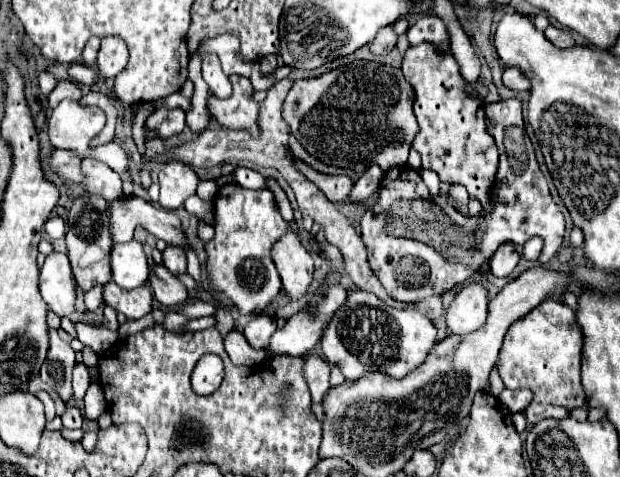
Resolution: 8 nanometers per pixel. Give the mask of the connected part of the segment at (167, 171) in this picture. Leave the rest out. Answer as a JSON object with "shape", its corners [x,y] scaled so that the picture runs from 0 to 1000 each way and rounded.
{"shape":[[[274,335],[261,344],[258,352],[258,432],[268,440],[284,440],[290,436],[303,411],[316,403],[319,390],[319,369],[316,361],[290,340],[290,335]]]}

